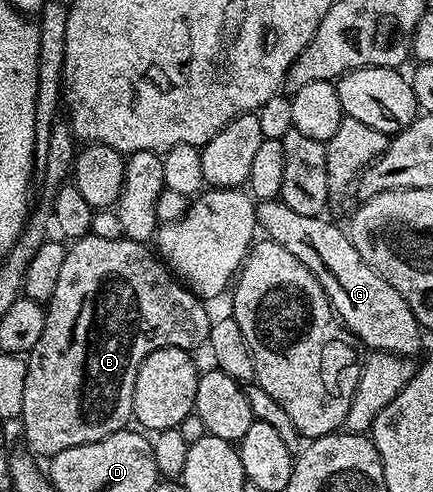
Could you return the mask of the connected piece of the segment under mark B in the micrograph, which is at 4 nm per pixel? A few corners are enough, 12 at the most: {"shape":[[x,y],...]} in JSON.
{"shape":[[69,243],[25,359],[22,434],[123,429],[140,364],[210,336],[149,245]]}

